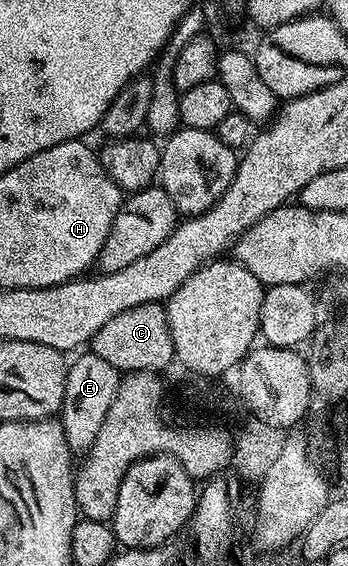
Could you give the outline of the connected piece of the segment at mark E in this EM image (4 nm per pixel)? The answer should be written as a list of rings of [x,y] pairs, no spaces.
[[[91,350],[81,351],[80,354],[76,361],[68,364],[66,394],[58,419],[64,428],[68,449],[74,454],[87,454],[102,430],[102,422],[106,422],[106,414],[110,414],[110,406],[120,389],[122,374]]]

